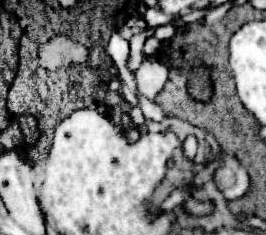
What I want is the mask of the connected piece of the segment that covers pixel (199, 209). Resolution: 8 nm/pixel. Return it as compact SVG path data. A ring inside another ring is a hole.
M189 198L183 206L185 210L189 210L191 214L205 214L205 212L211 212L211 204L205 204L205 202L199 202L195 198Z

